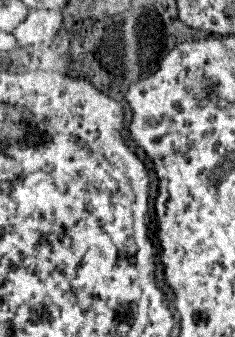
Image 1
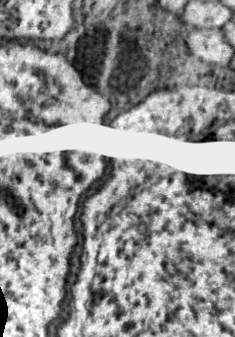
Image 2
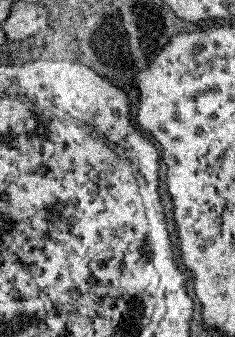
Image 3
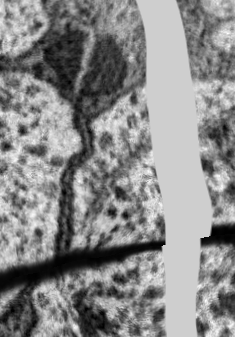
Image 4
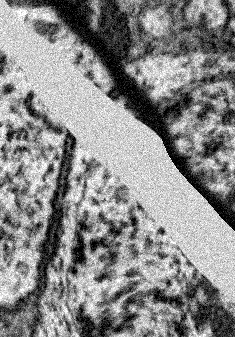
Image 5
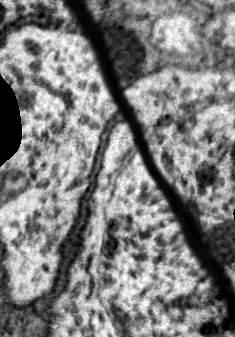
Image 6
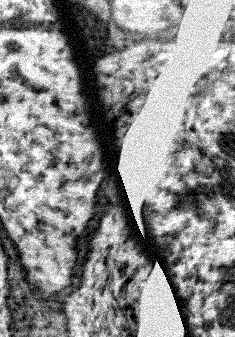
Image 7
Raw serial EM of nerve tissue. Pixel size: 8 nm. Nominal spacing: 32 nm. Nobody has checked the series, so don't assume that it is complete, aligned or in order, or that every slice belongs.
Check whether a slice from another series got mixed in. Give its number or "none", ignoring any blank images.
none

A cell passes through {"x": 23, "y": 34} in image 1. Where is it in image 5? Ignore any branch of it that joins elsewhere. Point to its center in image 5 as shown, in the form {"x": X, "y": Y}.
{"x": 206, "y": 10}

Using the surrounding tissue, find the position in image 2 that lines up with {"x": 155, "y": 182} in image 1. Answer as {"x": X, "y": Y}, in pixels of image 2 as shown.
{"x": 78, "y": 219}

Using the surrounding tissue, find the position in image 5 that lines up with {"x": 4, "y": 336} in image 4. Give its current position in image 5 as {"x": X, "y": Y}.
{"x": 16, "y": 333}

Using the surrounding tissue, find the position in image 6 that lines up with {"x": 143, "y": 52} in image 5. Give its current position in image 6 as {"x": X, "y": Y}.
{"x": 159, "y": 65}

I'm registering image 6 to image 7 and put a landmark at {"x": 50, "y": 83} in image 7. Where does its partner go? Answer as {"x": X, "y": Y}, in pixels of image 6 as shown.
{"x": 65, "y": 87}

